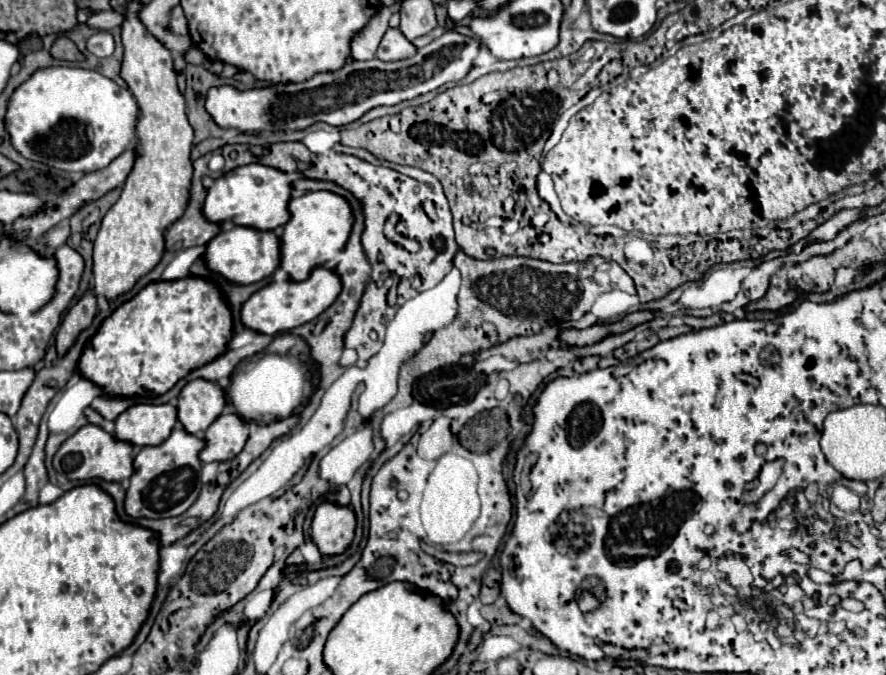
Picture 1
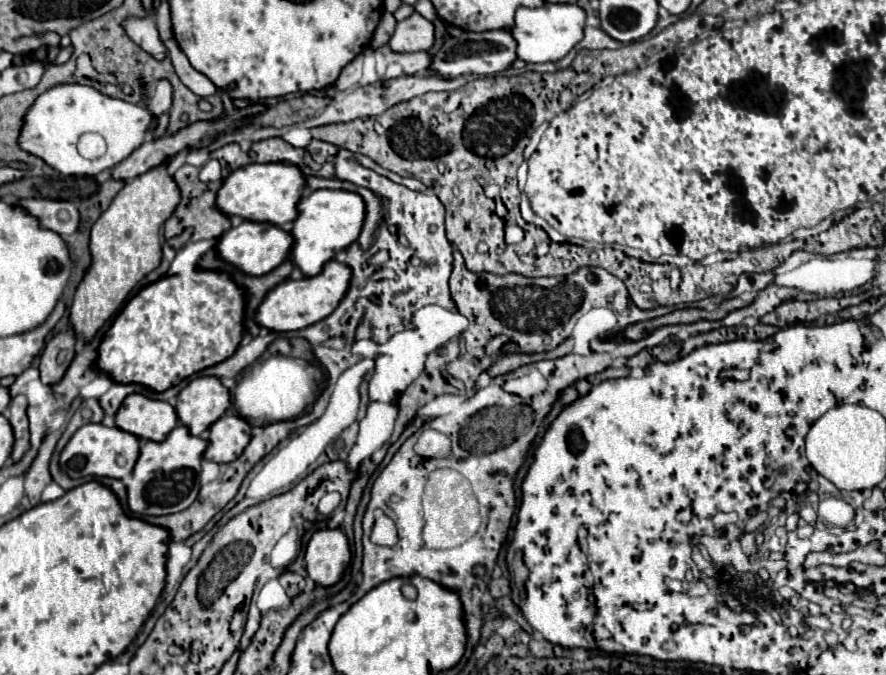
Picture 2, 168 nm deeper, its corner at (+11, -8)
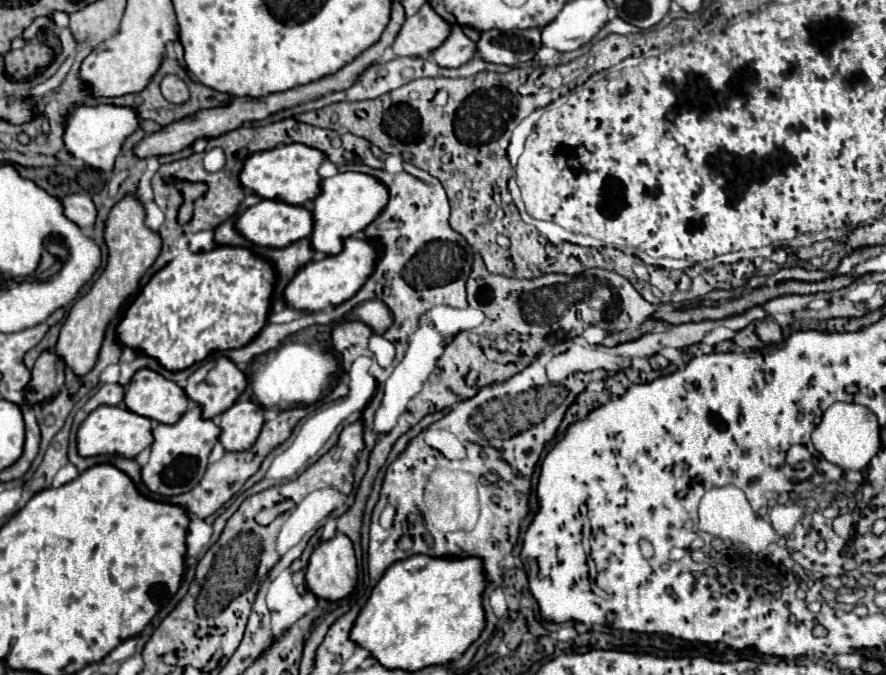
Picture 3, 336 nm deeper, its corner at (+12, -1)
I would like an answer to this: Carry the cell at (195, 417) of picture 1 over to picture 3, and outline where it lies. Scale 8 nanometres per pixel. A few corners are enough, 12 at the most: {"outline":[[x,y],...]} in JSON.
{"outline":[[213,357],[185,393],[203,419],[227,411],[247,387],[227,357]]}

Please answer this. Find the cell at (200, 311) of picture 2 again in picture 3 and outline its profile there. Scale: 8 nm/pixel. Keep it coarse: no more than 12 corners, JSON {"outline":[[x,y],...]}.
{"outline":[[217,247],[157,271],[117,343],[183,371],[265,325],[273,267]]}

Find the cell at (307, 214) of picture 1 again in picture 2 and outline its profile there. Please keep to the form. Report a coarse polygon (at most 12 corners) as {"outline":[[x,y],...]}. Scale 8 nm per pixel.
{"outline":[[314,190],[298,204],[292,262],[322,272],[362,230],[360,194]]}

